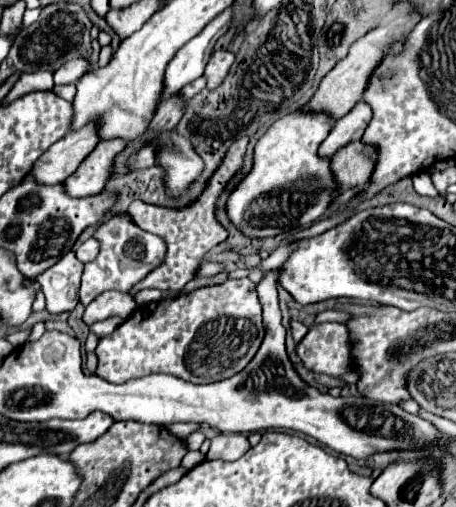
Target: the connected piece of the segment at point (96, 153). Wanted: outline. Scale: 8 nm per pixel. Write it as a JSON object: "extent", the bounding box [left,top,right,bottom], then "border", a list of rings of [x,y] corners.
{"extent":[63,139,125,197],"border":[[[109,139],[101,141],[77,167],[77,171],[63,183],[65,193],[69,197],[89,197],[103,189],[107,179],[111,177],[113,157],[125,149],[125,139]]]}

